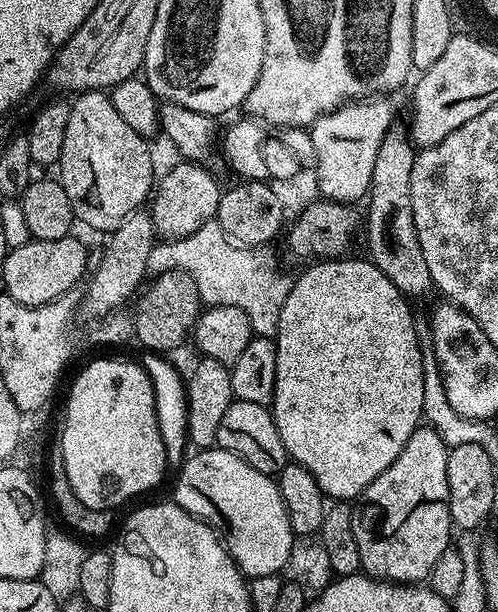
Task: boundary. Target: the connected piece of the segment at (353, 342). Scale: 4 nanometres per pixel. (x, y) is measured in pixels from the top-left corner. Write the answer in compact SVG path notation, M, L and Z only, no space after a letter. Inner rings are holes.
M350 257L315 261L307 265L310 267L299 278L293 279L288 300L284 300L284 308L280 312L276 339L278 344L276 392L272 403L276 432L280 432L280 440L287 455L313 476L323 495L330 500L357 499L362 489L372 480L376 480L376 476L380 476L380 472L384 472L384 468L388 468L392 460L396 460L396 456L400 456L404 444L408 444L412 432L418 429L423 421L422 405L426 402L426 374L422 371L422 350L418 347L418 330L414 327L414 314L410 311L411 303L406 295L399 292L396 284L392 284L392 280L388 280L388 276L384 276L384 272L380 272L380 268L374 266L373 262L365 257L362 257L363 259Z

